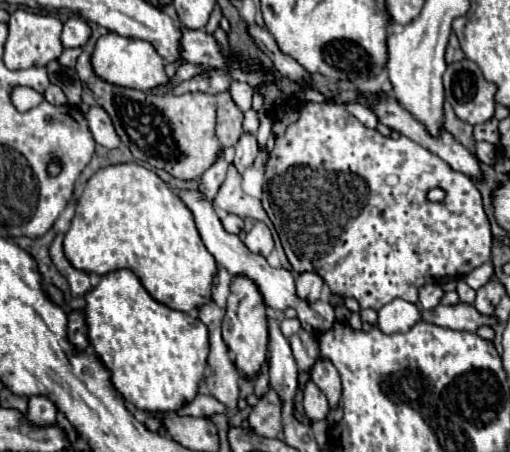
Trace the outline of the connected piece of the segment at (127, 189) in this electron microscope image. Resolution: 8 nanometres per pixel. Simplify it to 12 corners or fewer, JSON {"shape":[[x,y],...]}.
{"shape":[[138,163],[98,169],[72,267],[136,273],[188,313],[218,265],[190,209]]}

